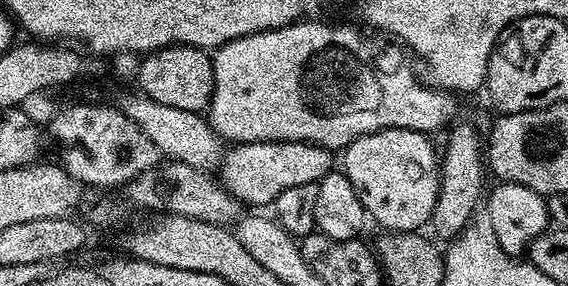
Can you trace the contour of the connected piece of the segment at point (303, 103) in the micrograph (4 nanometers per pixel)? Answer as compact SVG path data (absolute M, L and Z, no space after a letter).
M298 20L292 26L275 28L274 30L260 30L216 47L215 53L212 55L213 67L215 68L215 88L213 89L213 98L209 101L207 121L212 126L213 131L226 143L313 142L316 146L326 146L328 150L337 152L351 145L355 140L359 140L359 136L370 134L376 130L403 128L404 130L430 132L429 130L439 129L444 122L450 121L449 123L452 123L454 121L453 113L457 110L458 99L452 93L436 89L424 81L421 83L417 79L416 72L413 71L414 59L400 45L389 44L393 46L385 47L383 43L368 38L368 36L373 37L368 33L365 33L366 35L360 34L353 26L332 26L329 22L309 21L313 20Z

